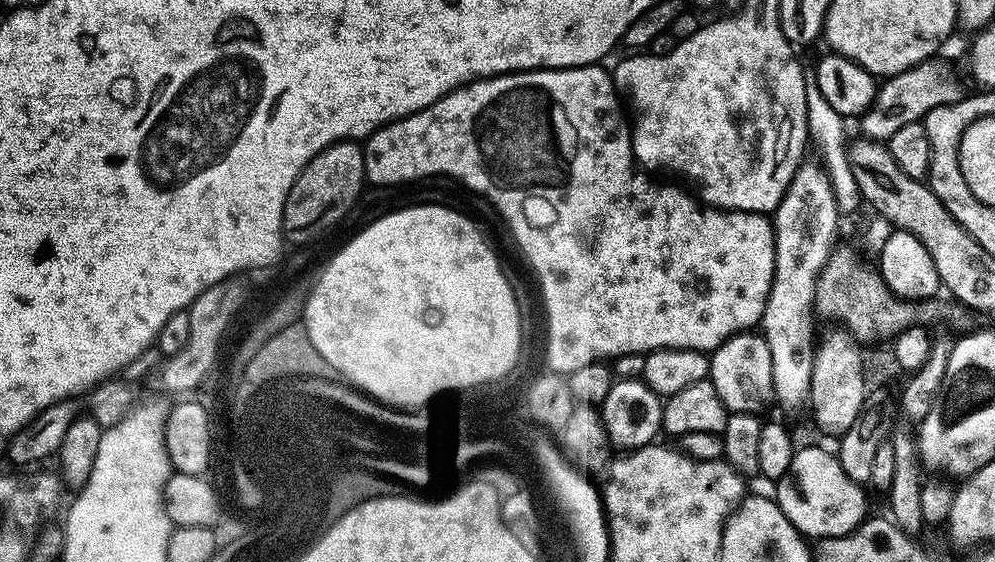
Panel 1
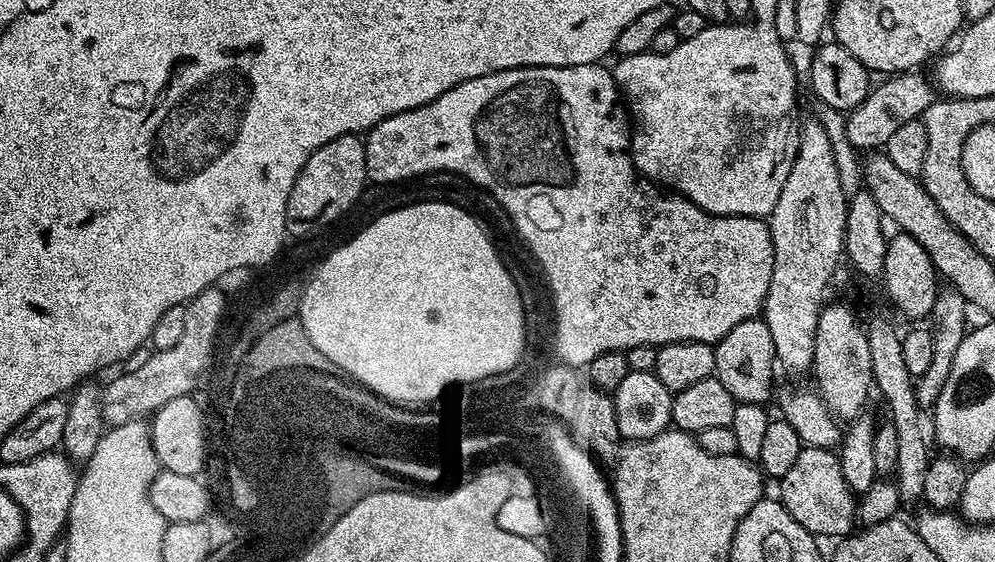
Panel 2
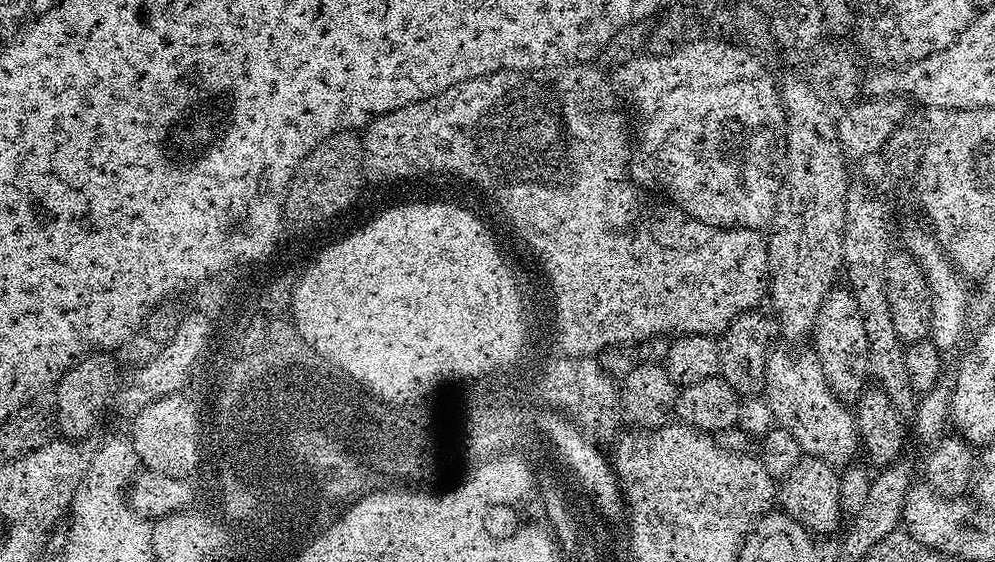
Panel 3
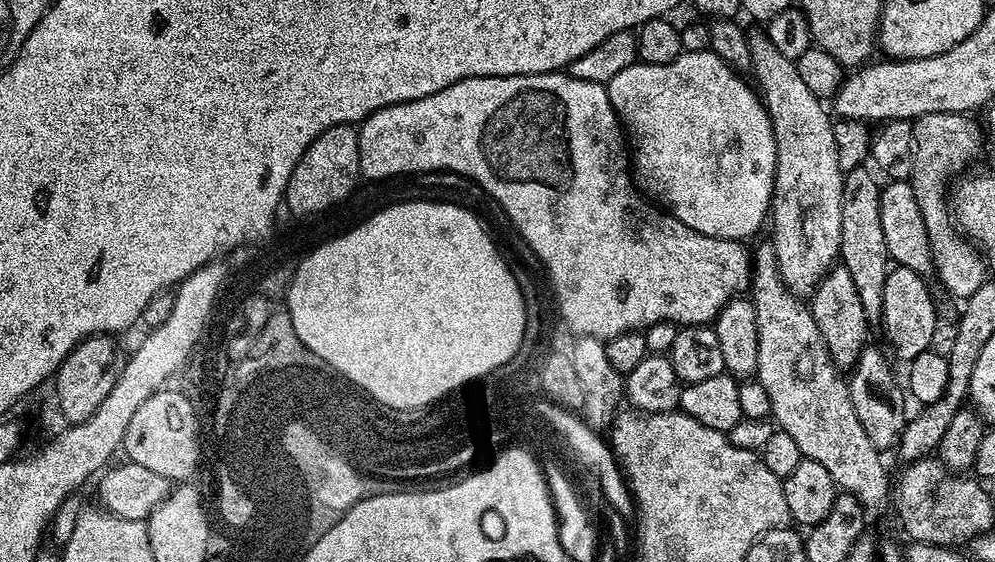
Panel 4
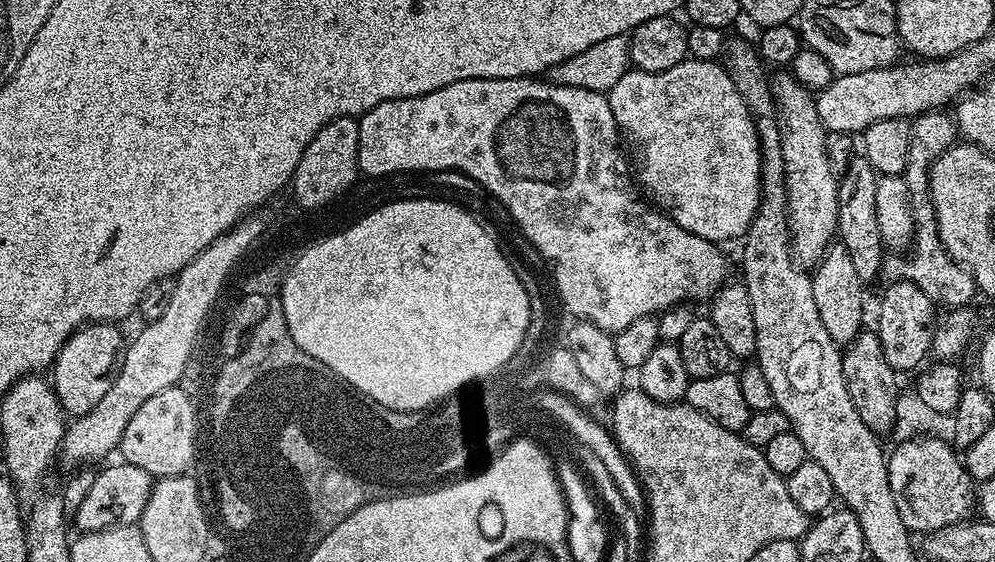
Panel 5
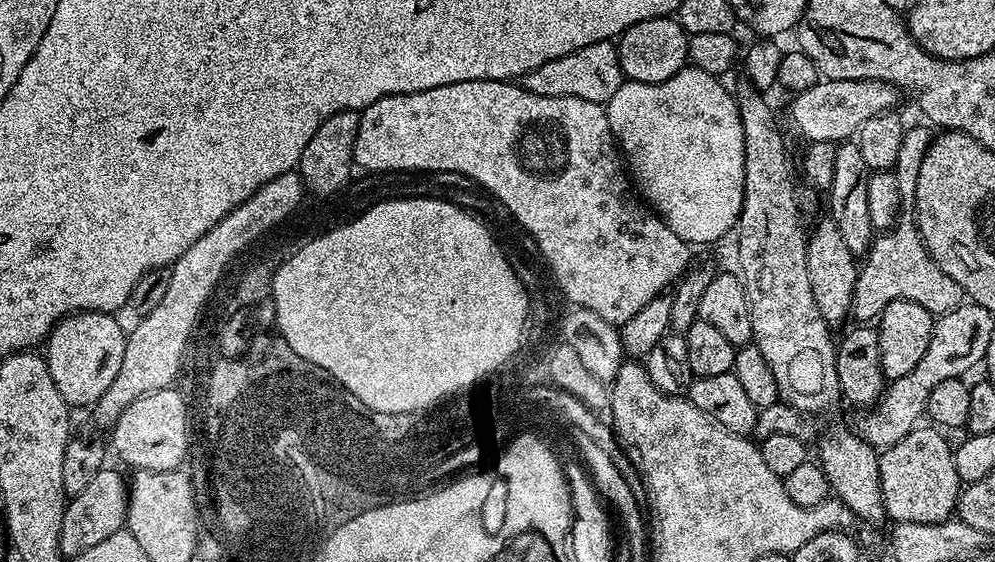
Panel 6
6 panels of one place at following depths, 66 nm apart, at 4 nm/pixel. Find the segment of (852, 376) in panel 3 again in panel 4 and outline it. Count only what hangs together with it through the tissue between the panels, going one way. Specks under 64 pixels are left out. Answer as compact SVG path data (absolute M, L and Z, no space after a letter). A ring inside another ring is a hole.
M842 266L829 269L811 294L810 307L814 322L818 322L818 330L822 330L822 342L826 342L826 350L830 350L830 358L836 367L841 370L852 369L869 343L870 321L866 318L866 310L862 310L862 298L858 298L858 289L850 278L850 270Z

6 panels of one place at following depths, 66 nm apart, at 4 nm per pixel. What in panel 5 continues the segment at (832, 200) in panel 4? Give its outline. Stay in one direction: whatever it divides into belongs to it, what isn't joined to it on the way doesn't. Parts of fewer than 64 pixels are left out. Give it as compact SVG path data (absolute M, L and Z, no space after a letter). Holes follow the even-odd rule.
M786 70L777 71L771 77L769 84L775 100L781 135L792 254L798 264L810 268L819 263L828 245L835 239L839 181L827 158L825 148L827 133L817 118L816 101L811 92L802 87Z

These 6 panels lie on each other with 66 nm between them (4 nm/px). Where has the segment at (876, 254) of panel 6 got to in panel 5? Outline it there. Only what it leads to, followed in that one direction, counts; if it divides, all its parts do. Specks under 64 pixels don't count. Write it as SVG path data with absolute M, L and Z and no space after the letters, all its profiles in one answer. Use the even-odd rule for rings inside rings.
M943 111L926 112L911 121L910 156L906 158L906 170L903 178L906 187L910 189L910 206L914 210L916 223L916 239L910 245L912 260L908 260L900 268L900 276L905 281L930 298L932 303L944 310L960 310L972 299L977 299L978 289L967 268L957 264L948 256L948 251L942 246L940 235L936 229L936 211L930 198L928 185L928 170L946 149L952 147L958 140L958 129L951 115L943 116Z

